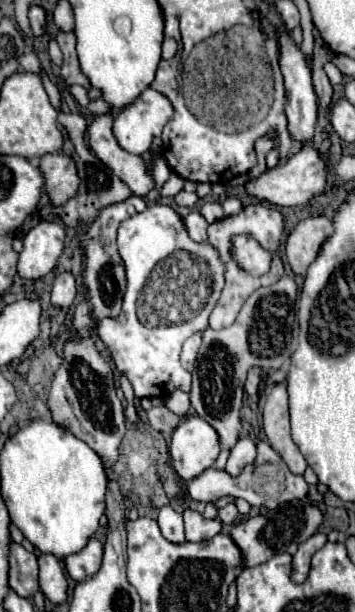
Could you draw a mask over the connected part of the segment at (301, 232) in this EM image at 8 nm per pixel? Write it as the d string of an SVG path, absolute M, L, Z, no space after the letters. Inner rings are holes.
M310 216L292 230L286 240L286 258L294 274L306 276L306 270L316 260L322 242L332 232L332 222L324 216Z

